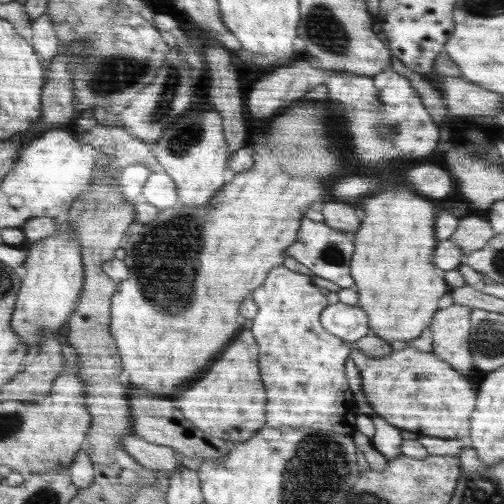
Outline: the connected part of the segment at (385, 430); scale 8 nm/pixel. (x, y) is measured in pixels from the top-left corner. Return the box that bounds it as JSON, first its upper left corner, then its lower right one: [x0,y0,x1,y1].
[368,411,403,460]

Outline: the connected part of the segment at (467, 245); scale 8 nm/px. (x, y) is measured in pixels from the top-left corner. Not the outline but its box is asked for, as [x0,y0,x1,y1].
[449,213,494,255]

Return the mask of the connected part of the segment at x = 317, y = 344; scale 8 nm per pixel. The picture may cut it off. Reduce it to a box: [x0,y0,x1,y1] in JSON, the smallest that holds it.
[249,266,358,436]

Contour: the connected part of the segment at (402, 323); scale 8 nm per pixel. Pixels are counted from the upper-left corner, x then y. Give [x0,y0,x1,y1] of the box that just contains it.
[353,188,448,345]

